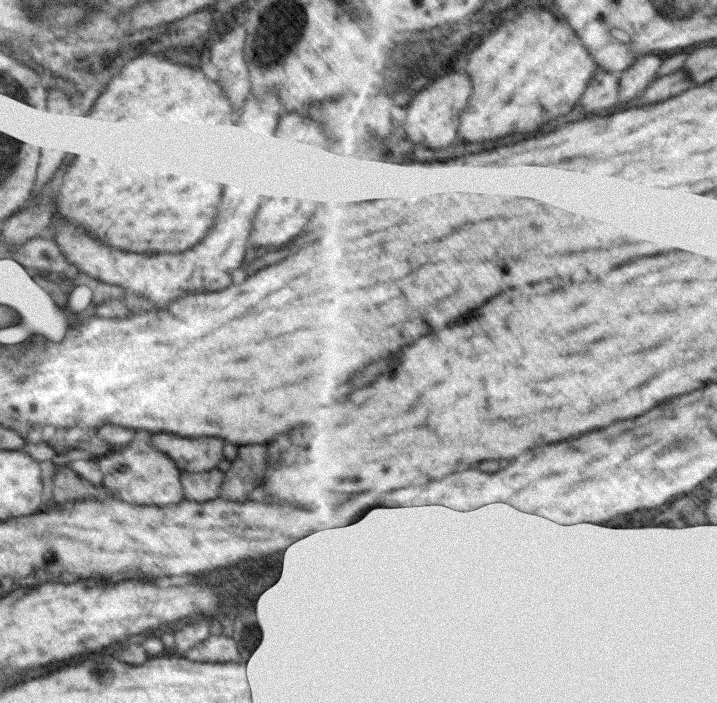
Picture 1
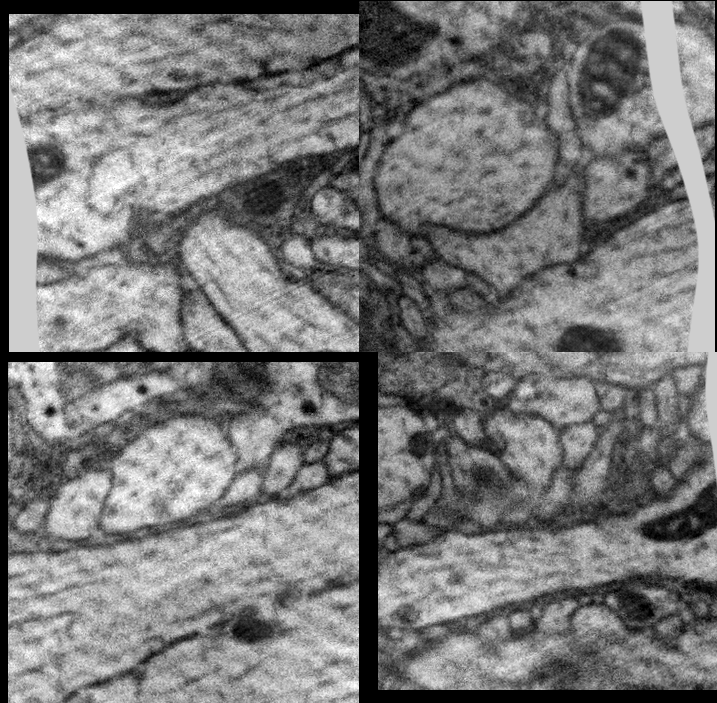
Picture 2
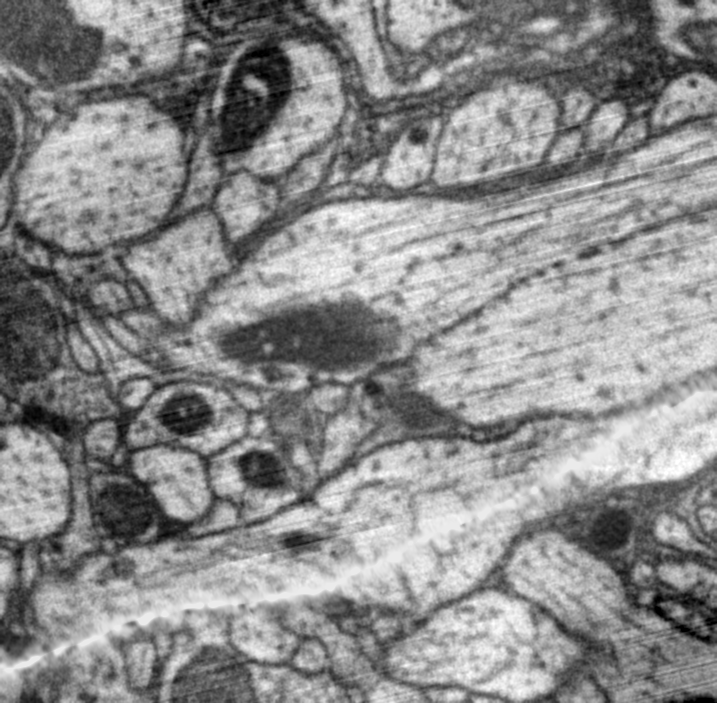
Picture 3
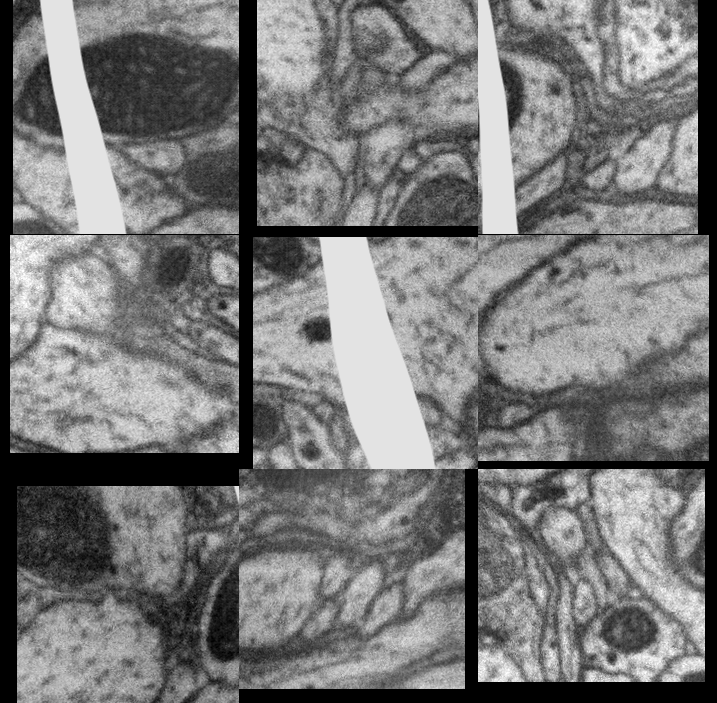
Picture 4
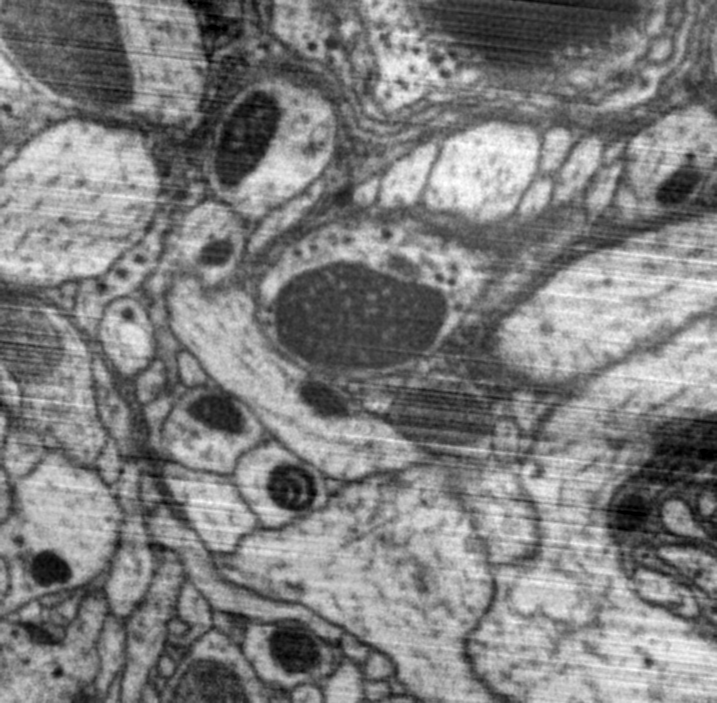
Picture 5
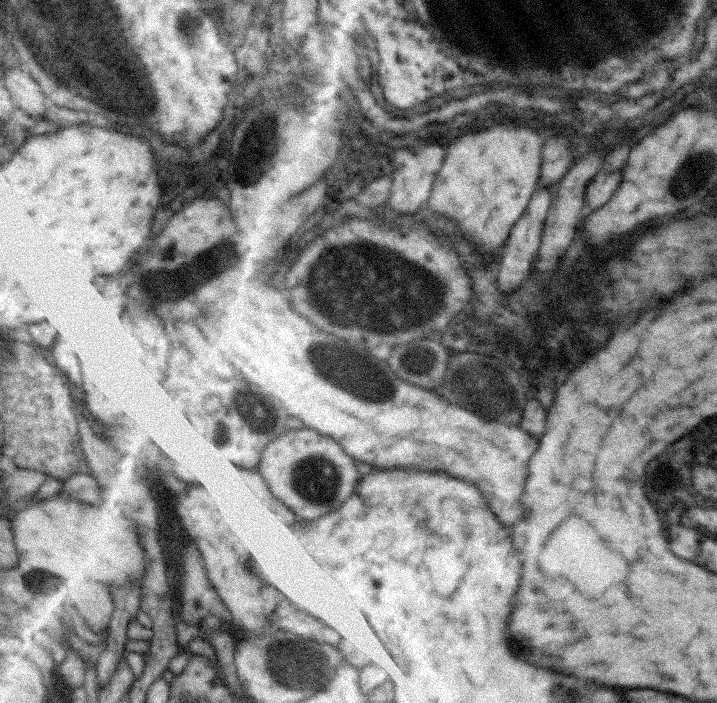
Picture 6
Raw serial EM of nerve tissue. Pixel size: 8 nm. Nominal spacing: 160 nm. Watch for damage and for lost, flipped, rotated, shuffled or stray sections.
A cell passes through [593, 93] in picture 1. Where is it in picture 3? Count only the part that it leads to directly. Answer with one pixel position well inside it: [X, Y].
[565, 147]

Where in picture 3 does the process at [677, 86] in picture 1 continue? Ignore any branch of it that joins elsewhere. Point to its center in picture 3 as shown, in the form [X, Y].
[636, 133]

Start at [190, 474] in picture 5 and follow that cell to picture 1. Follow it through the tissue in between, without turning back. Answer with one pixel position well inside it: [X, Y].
[144, 474]

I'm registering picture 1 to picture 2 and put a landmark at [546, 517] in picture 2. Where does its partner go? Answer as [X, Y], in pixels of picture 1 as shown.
[178, 559]

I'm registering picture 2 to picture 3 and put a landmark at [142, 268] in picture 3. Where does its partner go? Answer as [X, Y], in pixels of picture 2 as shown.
[482, 268]

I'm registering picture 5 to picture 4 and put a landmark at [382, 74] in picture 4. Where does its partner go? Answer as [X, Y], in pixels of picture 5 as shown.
[145, 548]

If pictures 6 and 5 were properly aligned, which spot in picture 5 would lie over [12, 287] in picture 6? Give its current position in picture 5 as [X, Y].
[36, 263]

